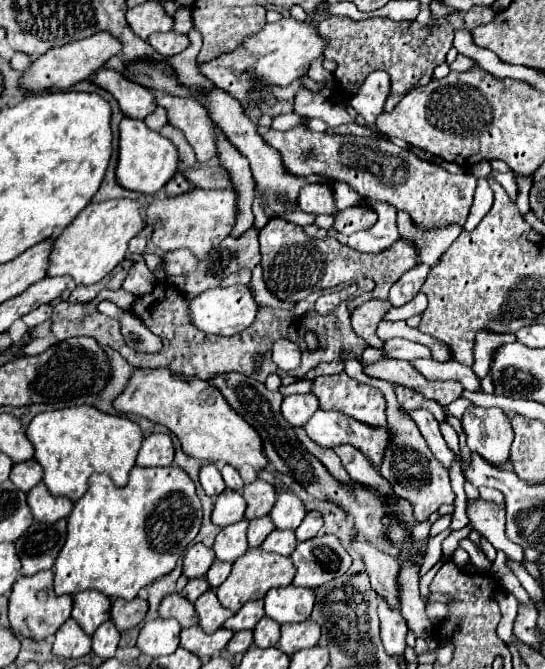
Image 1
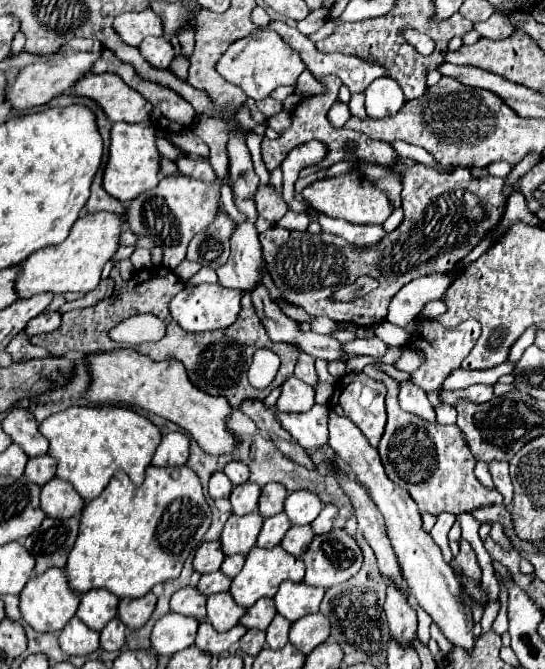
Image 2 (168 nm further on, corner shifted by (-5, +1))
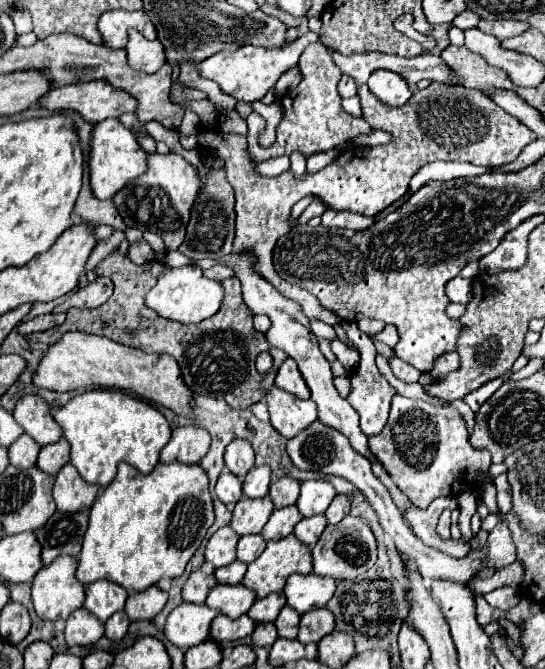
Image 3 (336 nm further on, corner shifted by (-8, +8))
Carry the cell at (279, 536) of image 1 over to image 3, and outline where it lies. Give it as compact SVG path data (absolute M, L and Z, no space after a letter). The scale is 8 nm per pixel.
M324 516L302 518L302 520L296 524L296 528L294 528L294 536L296 536L300 542L304 542L308 548L312 548L312 546L316 546L316 542L318 542L320 534L324 532L326 524L328 524L328 522L326 522Z

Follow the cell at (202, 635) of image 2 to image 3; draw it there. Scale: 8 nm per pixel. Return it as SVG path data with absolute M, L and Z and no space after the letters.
M220 614L214 622L212 622L212 630L210 630L210 638L216 642L224 642L224 640L242 640L246 636L252 634L252 630L256 628L256 622L250 616L240 616L236 620Z

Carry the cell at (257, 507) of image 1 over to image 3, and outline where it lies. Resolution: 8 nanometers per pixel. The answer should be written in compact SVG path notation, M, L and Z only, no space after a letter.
M282 476L270 484L270 498L274 500L276 508L292 506L300 494L300 482L290 476Z

